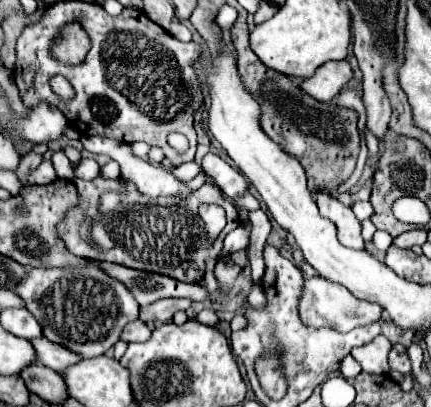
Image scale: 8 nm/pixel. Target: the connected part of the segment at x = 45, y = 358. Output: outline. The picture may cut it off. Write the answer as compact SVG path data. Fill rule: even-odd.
M43 336L41 338L35 338L31 340L33 348L37 348L37 356L39 356L39 362L55 372L65 372L65 368L77 364L79 360L83 360L83 356L77 356L75 352L69 352L65 346L61 344L53 344L51 340L45 340Z

